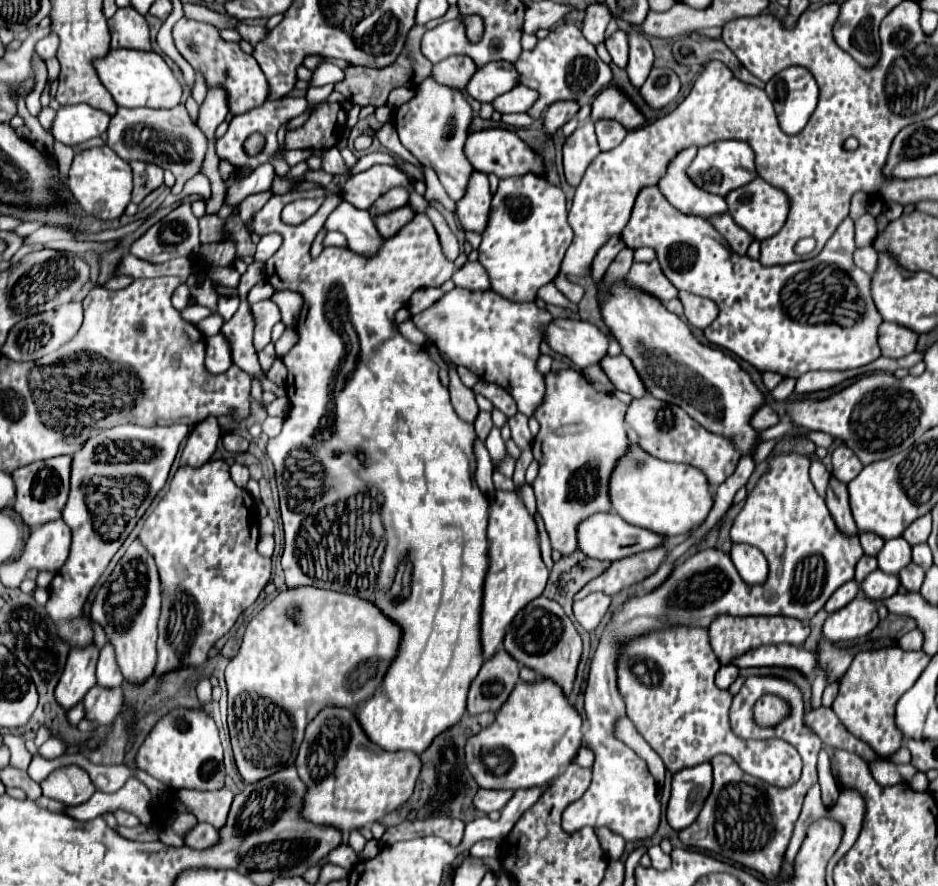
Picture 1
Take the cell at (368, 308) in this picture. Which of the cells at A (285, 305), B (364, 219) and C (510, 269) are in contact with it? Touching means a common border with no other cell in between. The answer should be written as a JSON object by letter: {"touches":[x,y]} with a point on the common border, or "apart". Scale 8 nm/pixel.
{"A":{"touches":[301,297]},"B":{"touches":[362,255]},"C":"apart"}

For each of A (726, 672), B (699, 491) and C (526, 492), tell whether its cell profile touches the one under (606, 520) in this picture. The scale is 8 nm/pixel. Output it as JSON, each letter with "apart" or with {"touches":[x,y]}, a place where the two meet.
{"A":"apart","B":{"touches":[637,525]},"C":"apart"}

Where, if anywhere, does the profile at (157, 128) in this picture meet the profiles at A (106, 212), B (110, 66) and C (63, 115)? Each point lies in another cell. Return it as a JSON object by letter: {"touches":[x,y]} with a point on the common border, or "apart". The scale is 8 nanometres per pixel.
{"A":{"touches":[116,153]},"B":{"touches":[148,107]},"C":{"touches":[107,126]}}

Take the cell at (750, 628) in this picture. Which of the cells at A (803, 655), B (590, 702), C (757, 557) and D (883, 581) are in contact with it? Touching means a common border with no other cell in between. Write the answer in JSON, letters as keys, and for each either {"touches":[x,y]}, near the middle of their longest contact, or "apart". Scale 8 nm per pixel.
{"A":{"touches":[767,644]},"B":{"touches":[758,615]},"C":"apart","D":"apart"}

